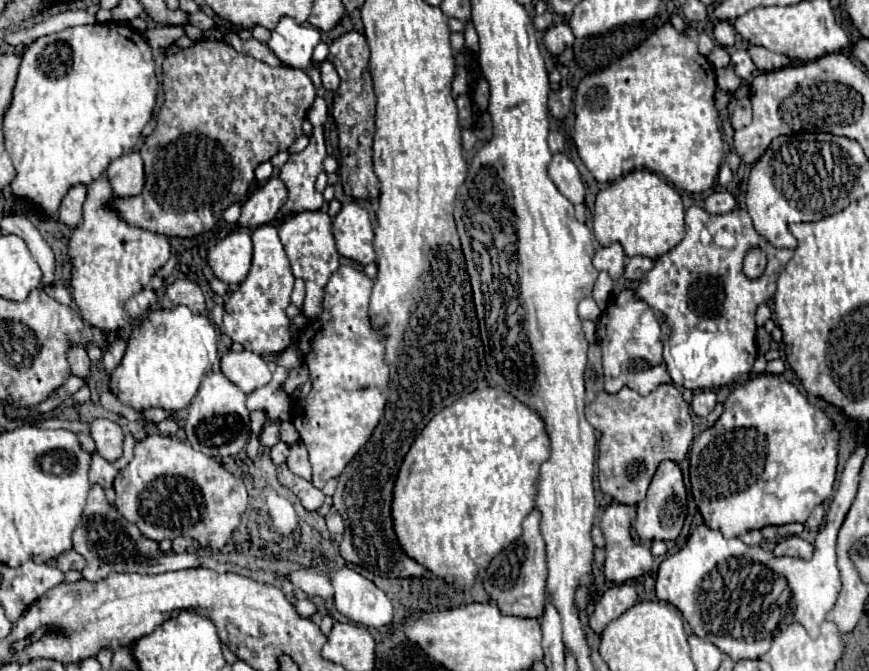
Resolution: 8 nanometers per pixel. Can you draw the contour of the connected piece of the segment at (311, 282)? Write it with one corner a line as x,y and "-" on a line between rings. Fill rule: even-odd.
302,211
280,223
278,229
294,277
306,283
306,299
302,305
302,313
308,319
316,319
322,311
322,289
340,265
340,255
336,251
336,241
332,235
332,217
322,211

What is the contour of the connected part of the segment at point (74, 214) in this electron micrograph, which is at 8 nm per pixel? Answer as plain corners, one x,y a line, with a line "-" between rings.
84,185
72,187
62,199
62,205
58,209
58,221
64,223
66,227
76,227
82,221
84,199
86,199
86,187

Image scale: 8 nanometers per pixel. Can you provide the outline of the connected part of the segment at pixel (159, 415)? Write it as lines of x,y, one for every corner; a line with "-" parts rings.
144,409
144,411
140,411
140,413
142,413
142,419
144,419
146,423
152,423
152,425
158,425
162,419
172,417
172,413
166,413
164,409

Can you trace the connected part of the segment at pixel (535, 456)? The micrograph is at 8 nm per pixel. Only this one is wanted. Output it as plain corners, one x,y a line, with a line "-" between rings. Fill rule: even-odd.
486,387
486,389
478,389
478,391
472,391
472,393
468,393
466,397
462,397
460,401
456,401
454,405
450,405
450,407
444,407
438,415
434,415
434,419
430,419
430,423
420,431
420,435
418,435
418,439
414,439
414,443
410,445
410,451
406,453
406,459
402,461
402,467
400,467
400,471
398,471
398,479
396,479
396,483
394,483
394,499
392,499
392,515
394,515
394,533
398,535
398,543
400,543
400,547
402,547
402,551
406,551
406,555
410,555
416,563
420,563
422,567
426,567
426,571
430,571
434,577
438,577
438,579
442,579
446,585
452,585
456,591
468,591
472,585
474,585
474,579
478,577
478,573
474,575
474,567
476,569
486,569
488,567
488,563
504,549
504,547
508,547
514,539
518,539
518,535
522,535
522,521
524,521
524,517
534,509
534,499
536,499
536,485
538,485
538,475
540,475
540,465
548,459
548,455
550,455
550,441
548,441
548,435
546,435
546,431
544,431
544,421
530,409
530,407
526,407
526,405
522,405
516,397
512,397
510,393
506,393
506,391
498,391
498,389
494,389
494,387

